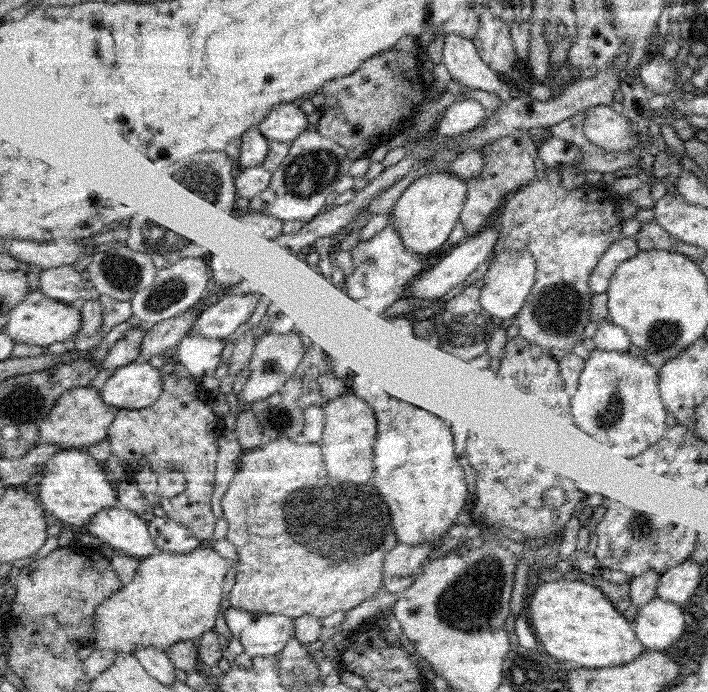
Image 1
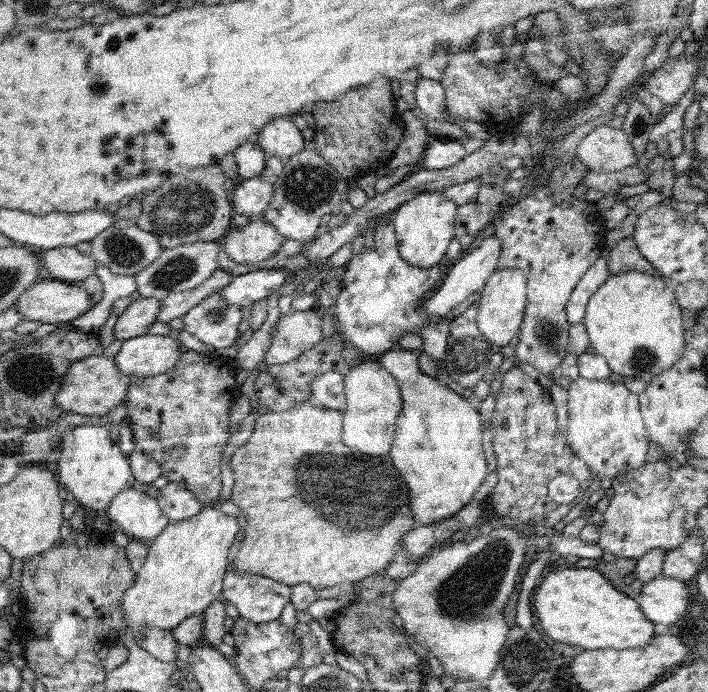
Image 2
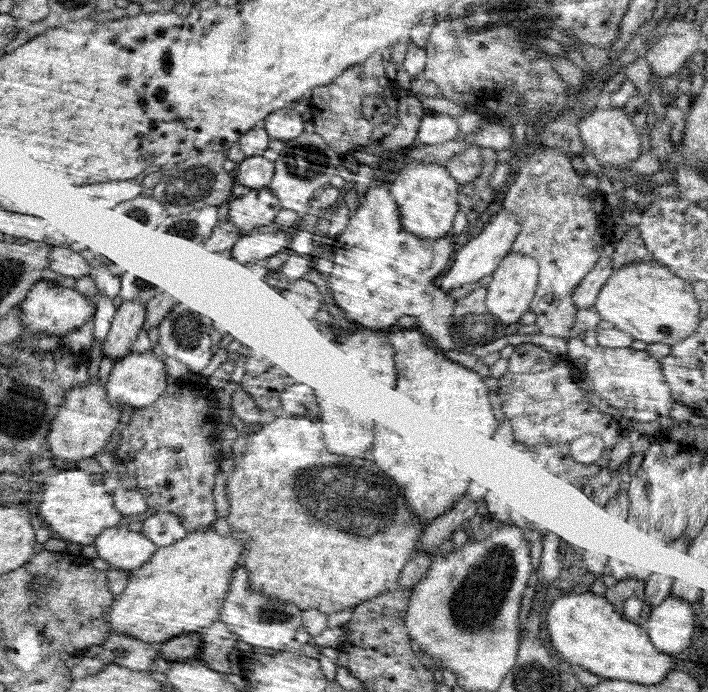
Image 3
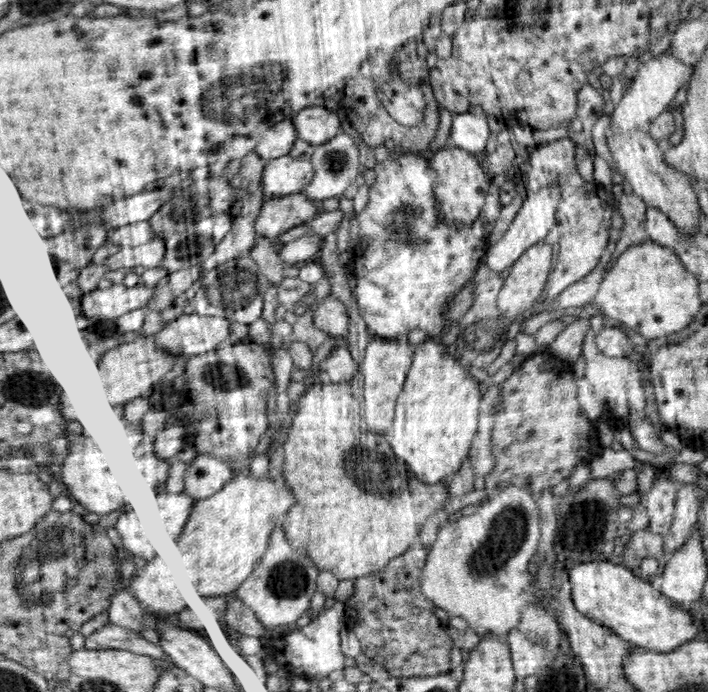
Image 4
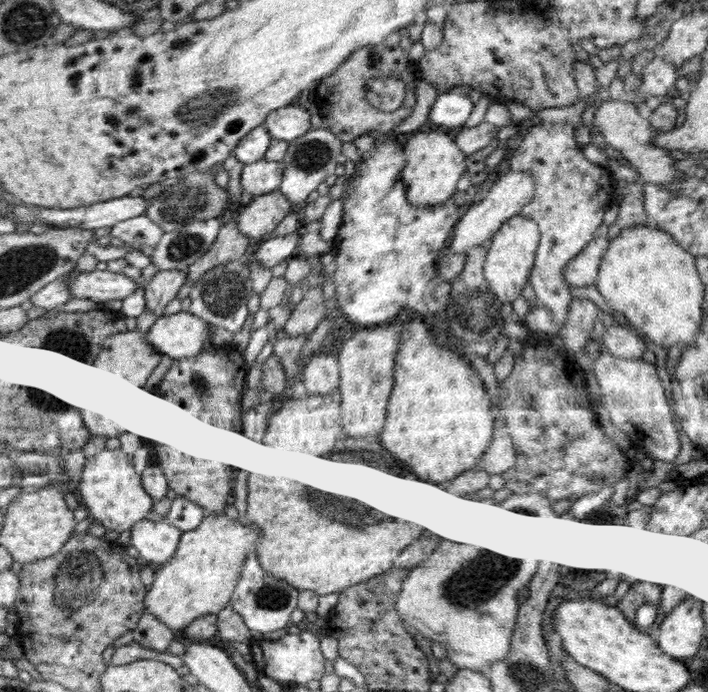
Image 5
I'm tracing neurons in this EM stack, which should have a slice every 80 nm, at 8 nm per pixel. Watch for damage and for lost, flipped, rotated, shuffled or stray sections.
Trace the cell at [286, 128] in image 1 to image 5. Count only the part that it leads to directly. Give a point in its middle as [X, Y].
[287, 123]

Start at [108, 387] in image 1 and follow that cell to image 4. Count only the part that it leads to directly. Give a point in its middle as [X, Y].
[194, 334]

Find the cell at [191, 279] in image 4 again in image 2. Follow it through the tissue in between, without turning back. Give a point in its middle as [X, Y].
[137, 321]

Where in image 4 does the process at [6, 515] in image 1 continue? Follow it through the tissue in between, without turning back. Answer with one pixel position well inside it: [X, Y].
[12, 504]

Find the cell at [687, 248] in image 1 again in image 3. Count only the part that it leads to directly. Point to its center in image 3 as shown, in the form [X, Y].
[631, 250]

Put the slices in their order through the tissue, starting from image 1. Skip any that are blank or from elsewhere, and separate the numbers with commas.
1, 2, 3, 5, 4

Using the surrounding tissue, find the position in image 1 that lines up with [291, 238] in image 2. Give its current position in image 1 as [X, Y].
[291, 221]

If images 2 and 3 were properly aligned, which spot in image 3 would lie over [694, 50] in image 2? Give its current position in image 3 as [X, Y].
[687, 23]

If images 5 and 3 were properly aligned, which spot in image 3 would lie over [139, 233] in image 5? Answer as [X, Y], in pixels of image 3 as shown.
[137, 215]

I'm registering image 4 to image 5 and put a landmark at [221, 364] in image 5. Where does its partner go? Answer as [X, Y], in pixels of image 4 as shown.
[240, 354]

